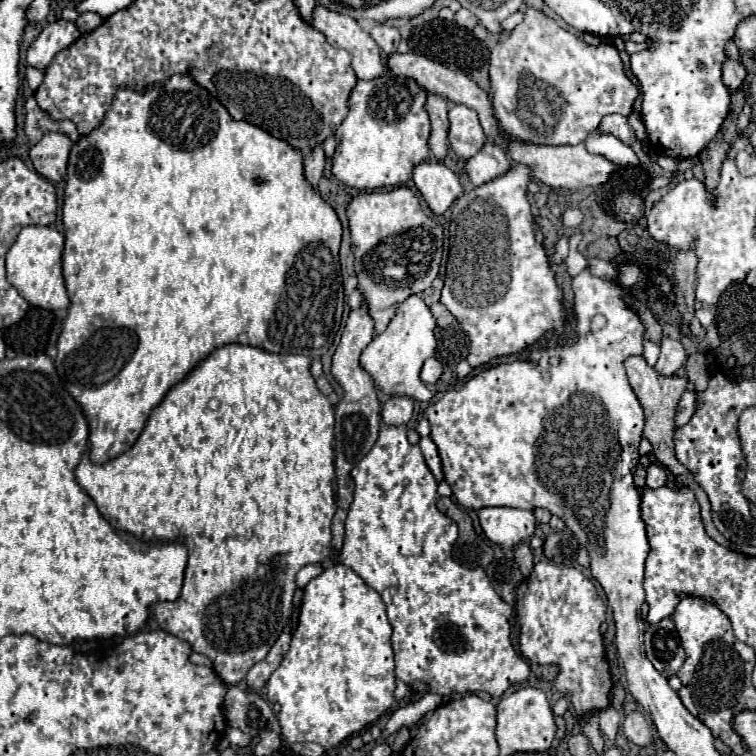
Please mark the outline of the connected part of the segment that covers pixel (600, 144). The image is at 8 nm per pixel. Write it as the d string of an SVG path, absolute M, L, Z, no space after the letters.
M596 129L586 137L584 147L588 149L588 153L602 155L604 159L616 165L638 165L638 157L634 155L634 151L628 145L624 145L620 139L616 139L612 133L604 133Z

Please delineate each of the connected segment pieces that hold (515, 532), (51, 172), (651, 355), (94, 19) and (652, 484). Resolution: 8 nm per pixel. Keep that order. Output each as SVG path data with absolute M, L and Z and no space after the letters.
M484 507L478 511L486 537L502 547L514 547L522 539L534 535L536 519L532 511L514 507Z
M46 133L30 149L30 159L34 163L34 169L52 183L62 181L66 177L70 147L72 147L72 141L66 135Z
M644 339L644 357L648 361L648 365L654 365L656 359L658 359L658 353L660 353L660 345L656 341L650 341L650 339Z
M86 12L78 17L78 21L76 21L76 25L78 25L78 29L80 29L80 33L88 33L88 31L94 31L96 27L103 23L102 17L97 13Z
M650 465L648 467L648 475L646 475L646 485L650 489L658 489L658 487L664 487L666 485L666 471L658 465Z

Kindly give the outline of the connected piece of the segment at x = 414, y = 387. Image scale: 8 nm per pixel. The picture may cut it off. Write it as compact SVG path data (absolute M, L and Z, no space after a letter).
M418 295L408 297L388 323L388 329L372 339L372 343L362 351L360 365L374 379L374 385L384 395L406 395L418 401L432 401L432 393L418 377L420 365L434 355L436 337L434 337L436 321L426 307L424 299Z

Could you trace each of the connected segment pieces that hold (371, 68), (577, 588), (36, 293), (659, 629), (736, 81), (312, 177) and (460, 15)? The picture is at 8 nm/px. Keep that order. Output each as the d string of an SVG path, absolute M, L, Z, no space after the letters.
M318 5L316 11L314 11L312 27L318 29L318 31L322 31L332 47L344 49L344 51L348 51L350 55L354 55L354 59L352 59L352 69L356 71L356 77L358 77L358 79L372 81L372 79L384 75L384 71L386 71L386 61L384 61L382 49L376 45L376 41L374 41L366 31L360 29L360 25L358 25L356 21L352 21L352 17L344 17L344 15L340 15L340 13L332 13L332 11L328 11L328 9L324 9L324 7Z
M540 561L532 575L518 587L516 615L520 621L520 651L530 663L558 665L560 673L554 681L554 691L568 693L578 715L600 711L610 705L610 667L604 653L600 625L606 605L600 599L594 583L574 567L556 567Z
M30 225L20 231L14 245L6 253L6 273L10 285L34 307L56 311L68 309L68 293L62 277L62 251L64 251L64 235L54 226Z
M670 617L662 619L656 625L650 625L646 631L646 655L652 665L668 679L678 673L684 665L686 653L680 645L680 637L676 633L674 621Z
M728 59L724 63L724 69L722 69L722 77L724 77L724 85L728 85L730 91L736 91L742 87L742 81L746 79L746 69L740 61L732 61Z
M318 145L308 157L304 157L304 177L312 187L316 187L322 173L324 173L324 151L322 145Z
M460 9L460 11L456 11L454 13L454 21L460 25L460 27L464 27L464 29L468 29L468 31L472 31L472 27L478 23L478 19L476 19L476 15L474 13L470 13L468 9Z

